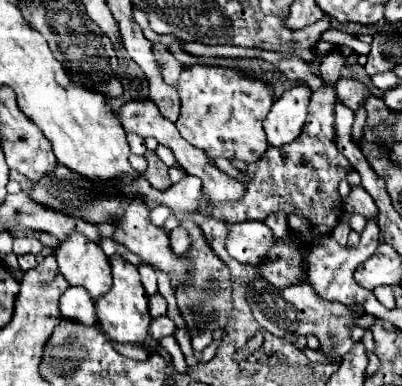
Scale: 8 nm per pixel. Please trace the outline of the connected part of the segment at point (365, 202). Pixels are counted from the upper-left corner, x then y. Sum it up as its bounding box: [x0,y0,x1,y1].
[343,186,379,220]

